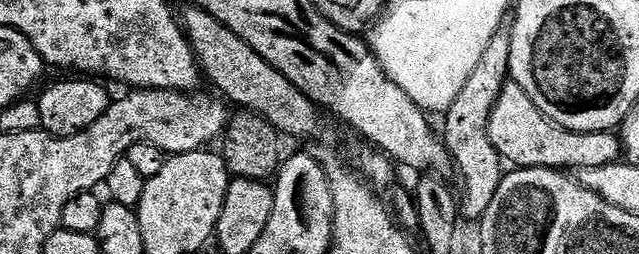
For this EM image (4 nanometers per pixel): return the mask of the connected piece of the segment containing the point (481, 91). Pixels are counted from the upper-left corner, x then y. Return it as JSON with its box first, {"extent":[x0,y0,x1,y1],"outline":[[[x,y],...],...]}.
{"extent":[444,27,511,223],"outline":[[[503,27],[496,31],[496,35],[492,35],[492,43],[488,43],[488,48],[484,50],[480,63],[476,63],[476,71],[468,75],[468,83],[464,83],[460,95],[456,95],[452,107],[444,114],[446,149],[450,153],[456,173],[458,169],[458,177],[463,185],[462,193],[460,189],[460,213],[465,220],[467,217],[474,223],[481,222],[504,176],[504,162],[496,151],[496,147],[492,147],[492,139],[488,135],[488,123],[492,107],[496,105],[496,99],[500,97],[500,91],[510,77],[511,55],[510,30]]]}

